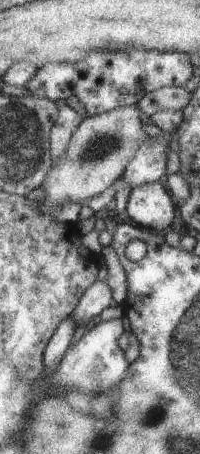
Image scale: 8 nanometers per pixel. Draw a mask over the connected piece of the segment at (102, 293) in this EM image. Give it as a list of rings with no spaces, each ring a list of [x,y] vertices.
[[[107,280],[96,281],[90,286],[82,296],[78,306],[70,316],[74,318],[76,326],[80,326],[83,322],[89,322],[92,318],[96,318],[108,306],[112,300],[112,288],[108,286]]]

